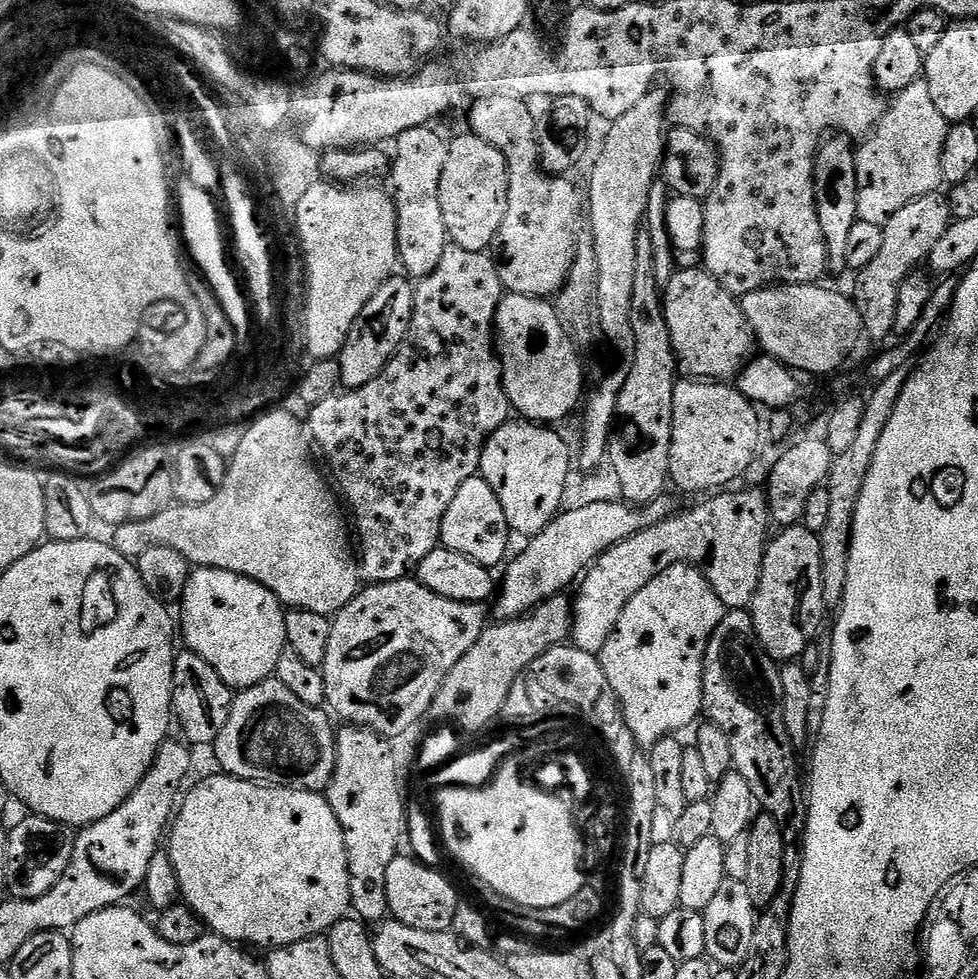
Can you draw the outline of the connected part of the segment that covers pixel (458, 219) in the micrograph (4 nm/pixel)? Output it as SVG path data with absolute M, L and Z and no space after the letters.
M471 134L451 137L446 158L446 170L442 174L440 183L440 197L442 198L442 210L446 218L446 226L451 243L462 246L466 250L483 252L491 249L497 243L504 220L508 217L508 185L510 173L508 162L502 150L490 142Z

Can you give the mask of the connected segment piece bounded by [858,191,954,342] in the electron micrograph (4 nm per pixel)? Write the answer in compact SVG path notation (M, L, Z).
M939 191L926 194L910 202L910 206L902 206L898 214L891 216L887 224L883 225L882 254L878 254L878 258L874 258L874 262L862 270L861 276L864 277L860 280L858 305L867 335L876 342L886 339L896 324L896 303L900 300L900 287L919 264L923 265L927 261L930 250L938 246L942 234L946 234L953 222L949 197L940 195Z

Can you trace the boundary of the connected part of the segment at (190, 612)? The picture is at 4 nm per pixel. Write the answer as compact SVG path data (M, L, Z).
M196 568L182 607L182 640L188 643L187 651L210 662L229 688L243 690L275 677L278 662L288 648L286 608L269 588L226 570Z

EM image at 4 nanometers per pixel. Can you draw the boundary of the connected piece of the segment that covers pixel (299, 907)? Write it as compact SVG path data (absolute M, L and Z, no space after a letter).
M227 774L219 775L202 781L189 796L187 793L183 797L182 803L175 813L170 835L166 840L166 856L167 859L172 861L176 871L183 903L196 911L201 920L215 935L222 936L224 939L233 941L240 946L248 946L244 944L261 944L264 950L268 950L281 948L311 936L327 933L328 929L349 915L352 903L346 838L334 810L328 805L327 795L319 792L303 792L297 788L278 788L266 784L257 784L255 780L239 780L236 776Z

